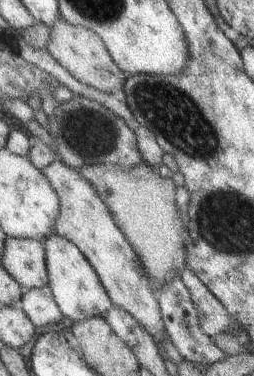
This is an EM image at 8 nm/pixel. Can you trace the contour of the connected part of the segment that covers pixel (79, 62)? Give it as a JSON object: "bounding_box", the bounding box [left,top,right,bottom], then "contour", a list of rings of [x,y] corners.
{"bounding_box":[47,17,126,94],"contour":[[[61,17],[51,28],[47,51],[76,80],[103,93],[113,94],[121,90],[126,79],[125,73],[121,72],[121,69],[112,61],[105,45],[93,31],[67,23]]]}

